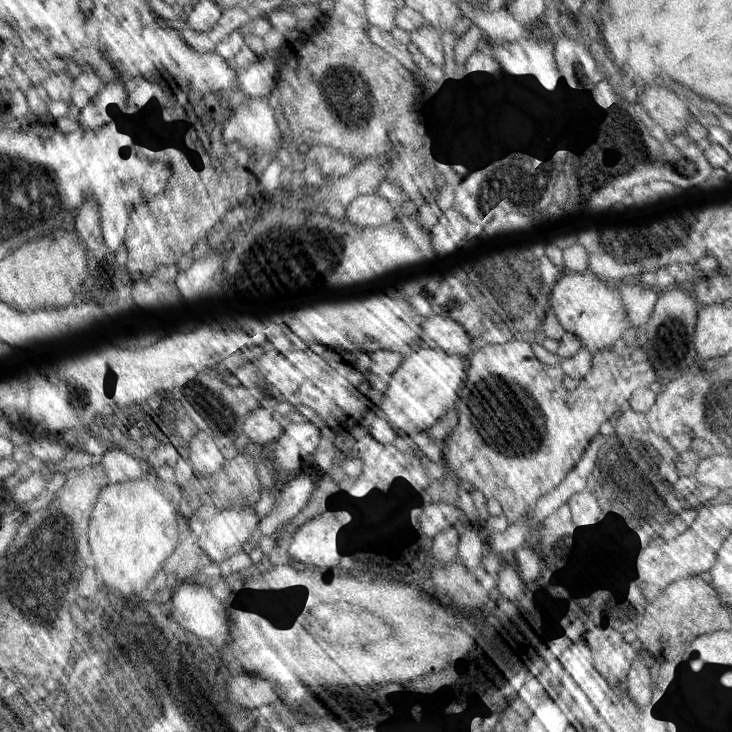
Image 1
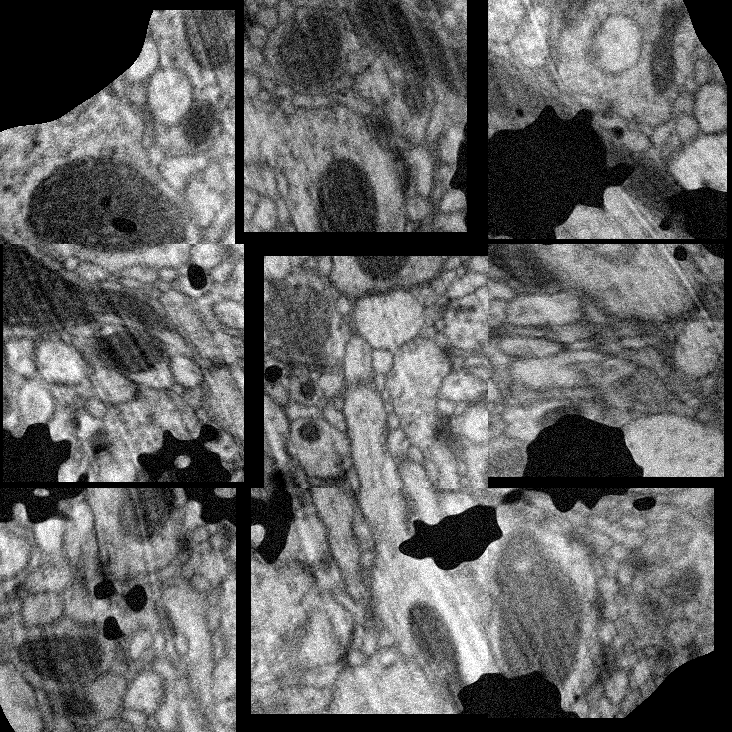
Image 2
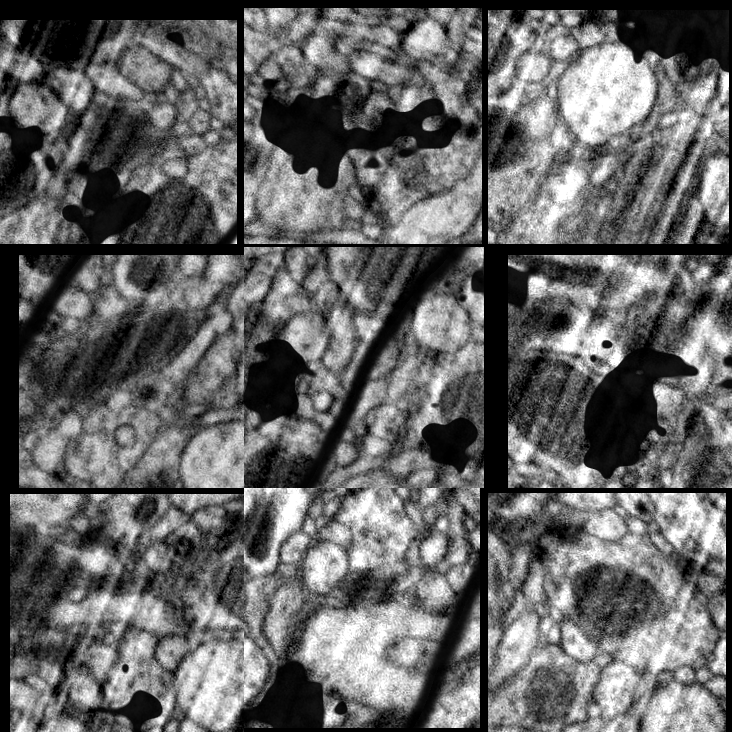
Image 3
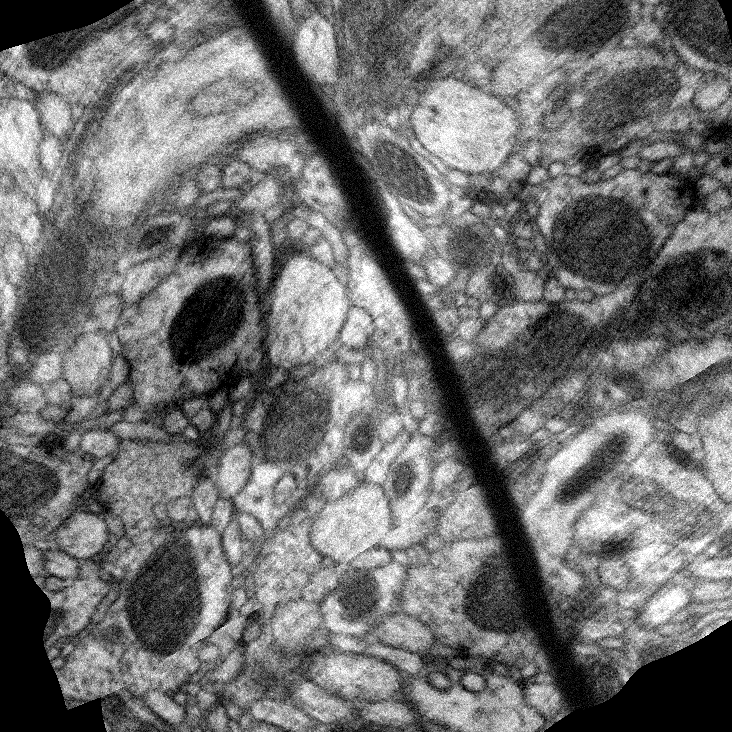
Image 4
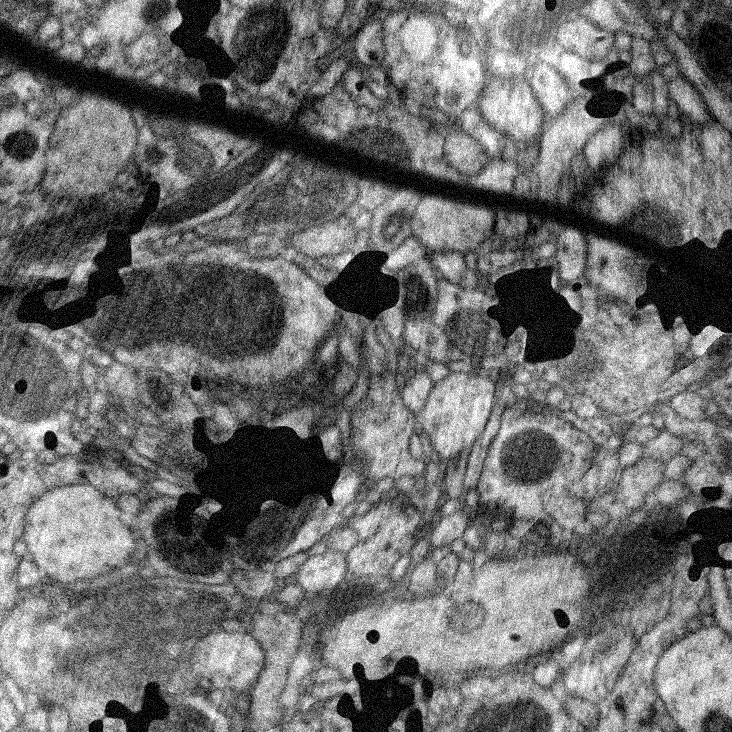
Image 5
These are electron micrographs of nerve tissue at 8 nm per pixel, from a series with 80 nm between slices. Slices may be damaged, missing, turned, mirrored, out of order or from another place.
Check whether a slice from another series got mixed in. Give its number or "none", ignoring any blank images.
none

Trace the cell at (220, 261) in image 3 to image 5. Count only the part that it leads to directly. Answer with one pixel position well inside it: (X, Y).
(701, 477)

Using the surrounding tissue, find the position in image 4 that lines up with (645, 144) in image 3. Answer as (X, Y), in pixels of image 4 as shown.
(397, 90)

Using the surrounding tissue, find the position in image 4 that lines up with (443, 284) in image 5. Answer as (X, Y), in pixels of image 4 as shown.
(337, 458)

